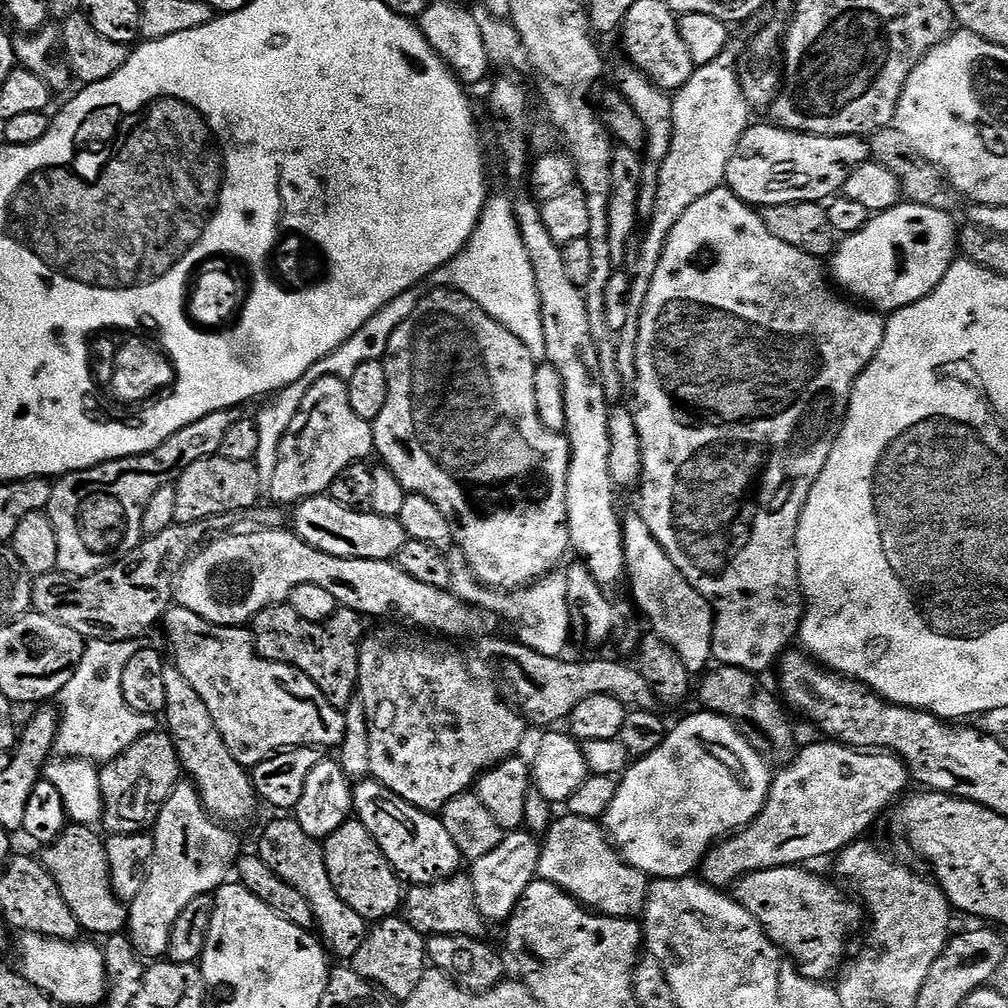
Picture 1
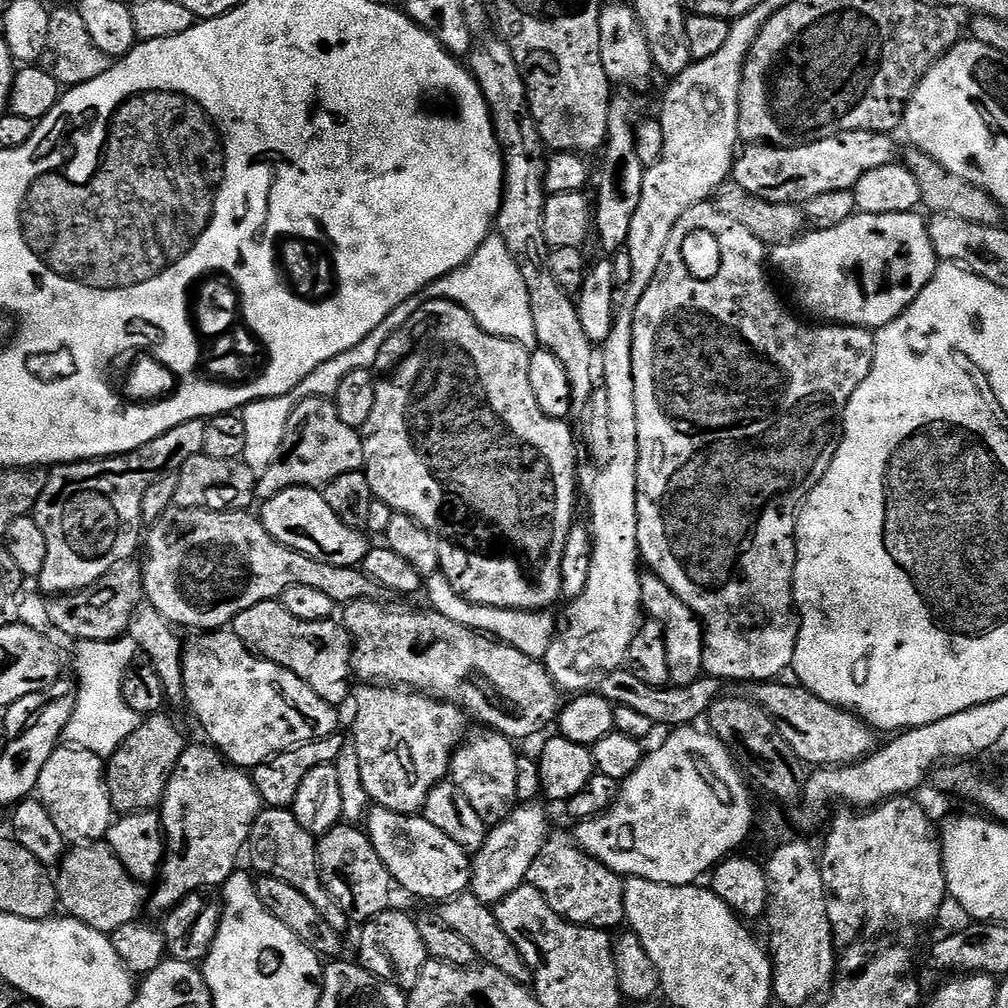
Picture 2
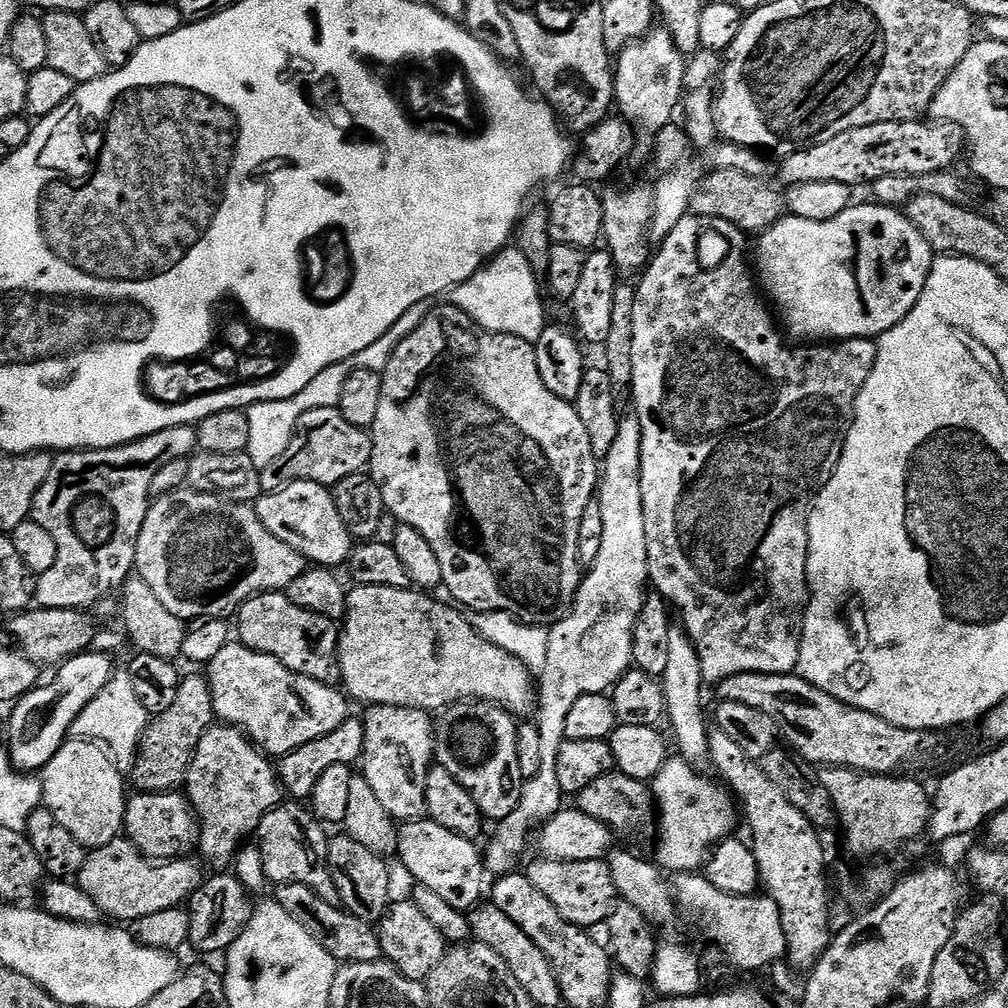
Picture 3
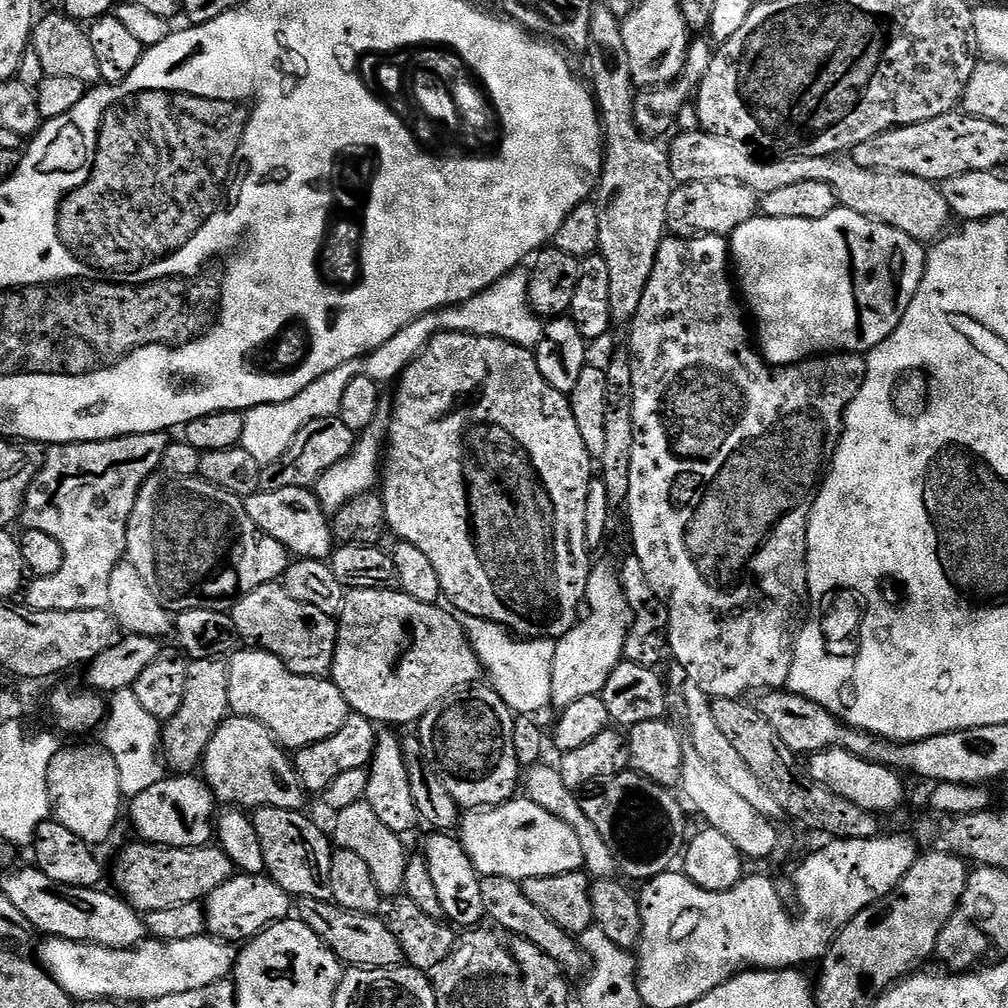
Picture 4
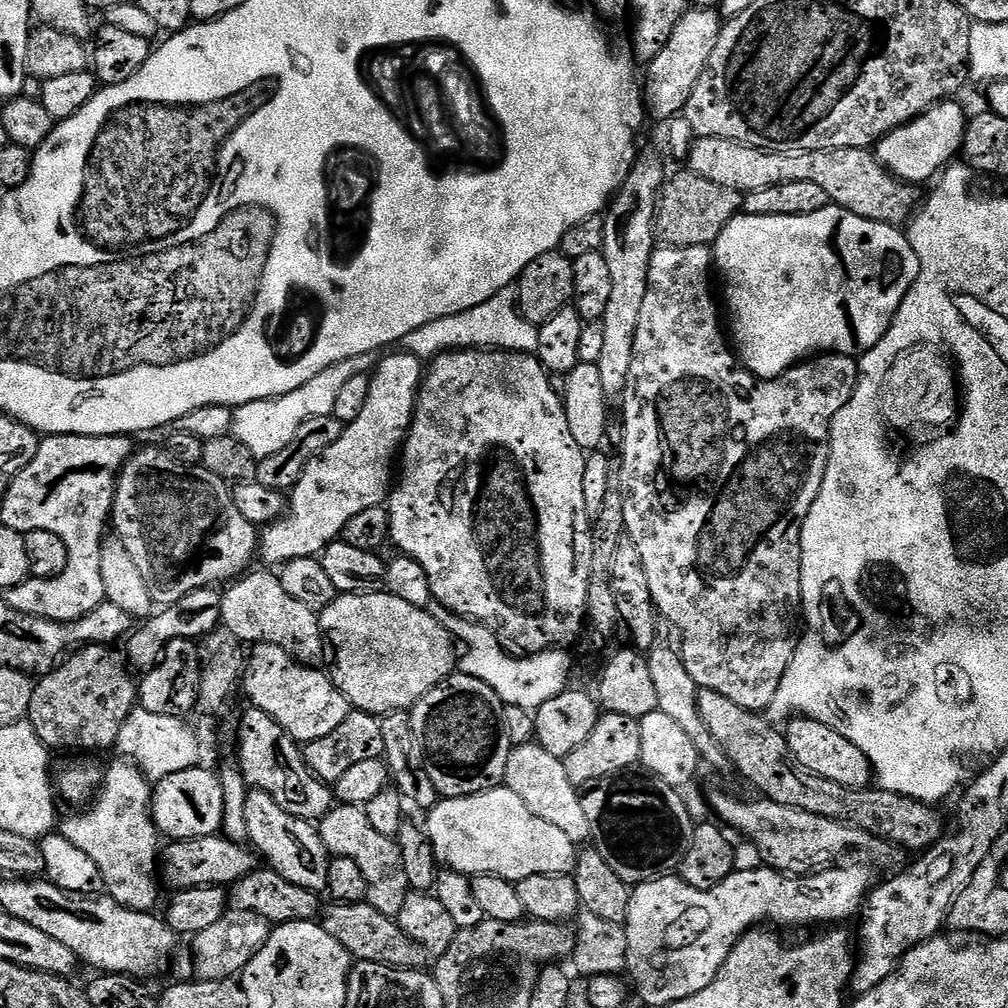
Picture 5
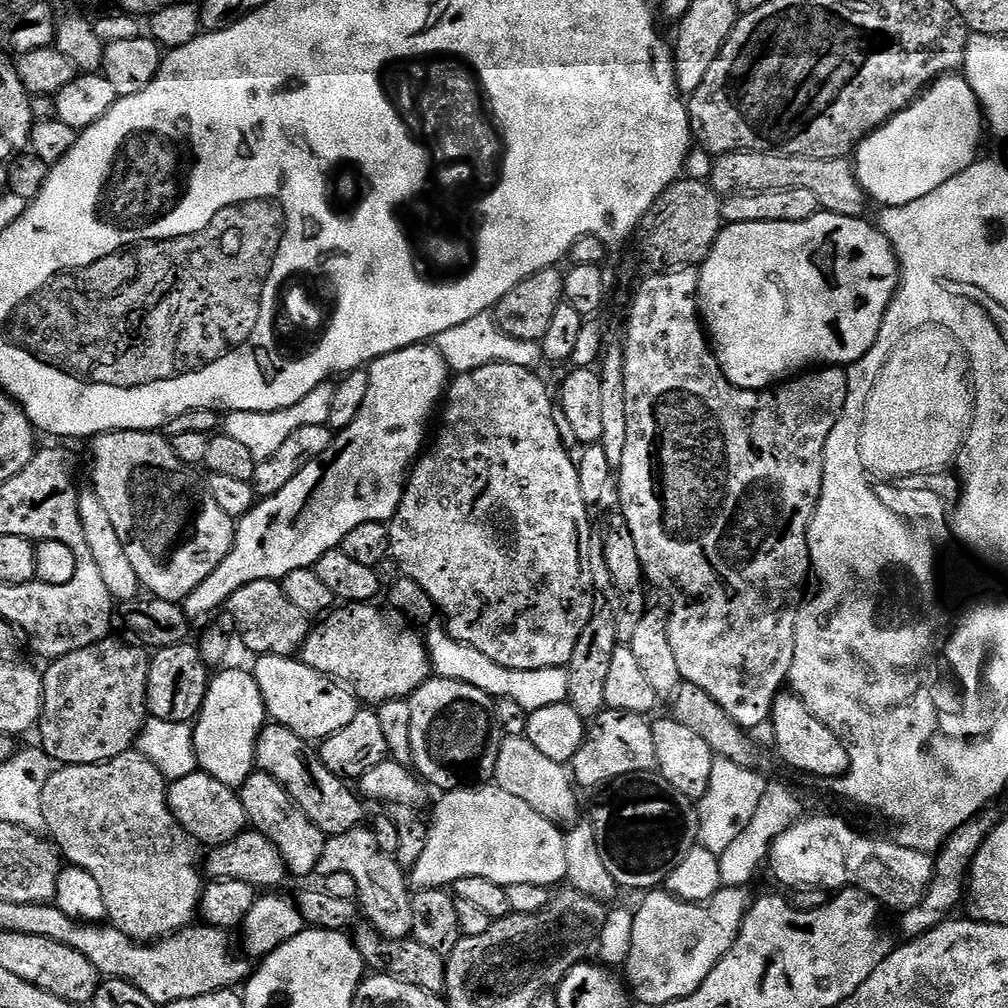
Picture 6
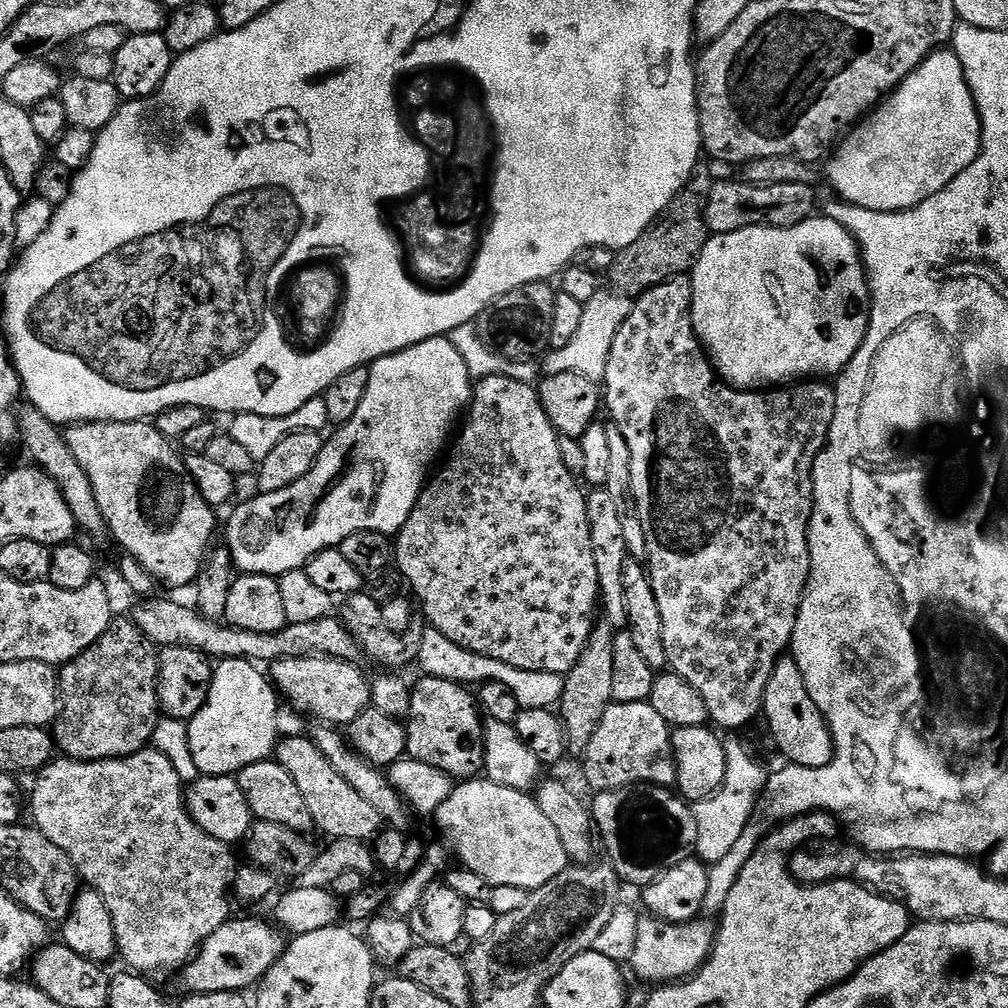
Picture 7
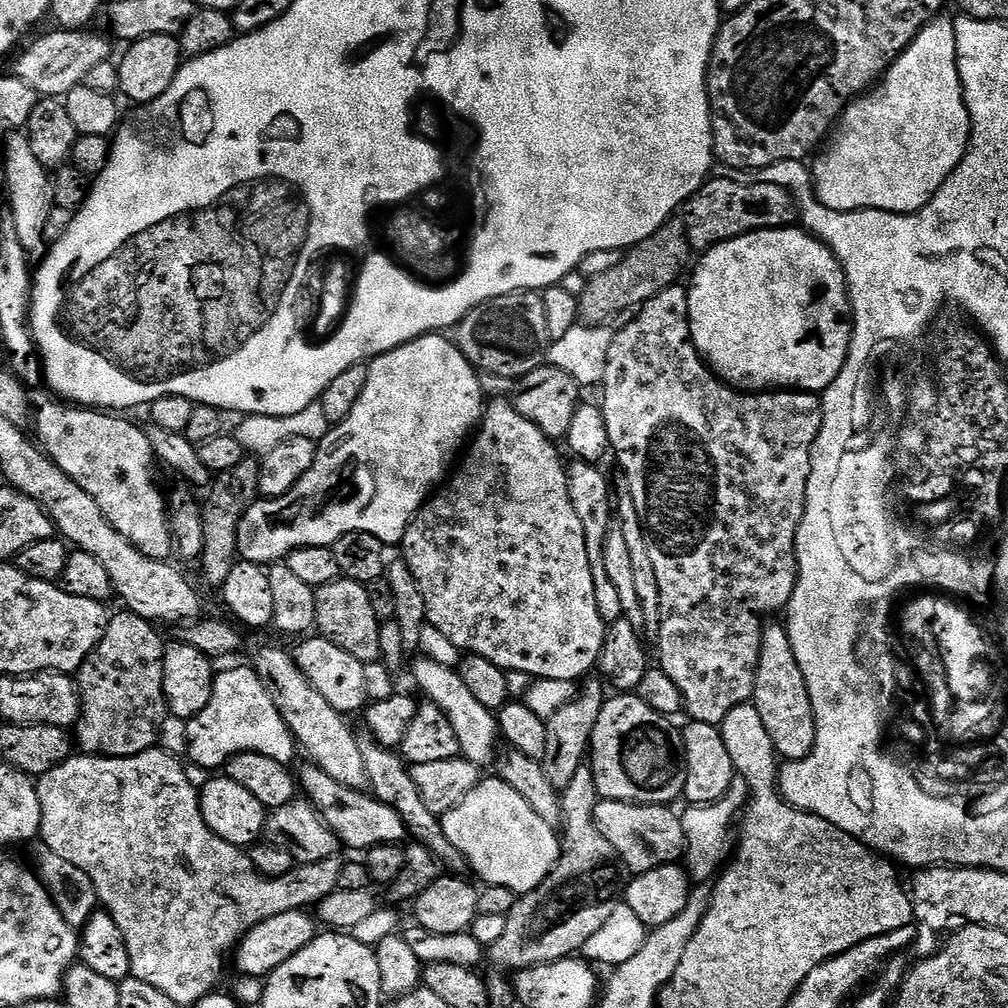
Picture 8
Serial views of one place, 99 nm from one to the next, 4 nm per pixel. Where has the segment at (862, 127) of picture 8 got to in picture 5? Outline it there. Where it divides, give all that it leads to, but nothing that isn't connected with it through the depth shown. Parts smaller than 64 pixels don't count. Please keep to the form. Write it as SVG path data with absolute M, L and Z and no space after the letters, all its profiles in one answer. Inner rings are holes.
M955 99L935 104L928 112L922 113L917 120L903 124L888 133L879 144L875 145L874 155L889 172L906 184L921 186L928 179L939 177L944 169L953 163L958 149L964 143L966 115L964 108Z

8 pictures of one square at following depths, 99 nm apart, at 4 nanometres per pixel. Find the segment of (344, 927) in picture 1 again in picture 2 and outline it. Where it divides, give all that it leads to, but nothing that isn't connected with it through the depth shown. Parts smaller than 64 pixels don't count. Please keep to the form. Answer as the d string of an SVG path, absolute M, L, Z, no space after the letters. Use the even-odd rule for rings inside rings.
M265 807L256 820L254 829L254 848L269 864L271 875L294 885L298 890L308 893L313 900L323 902L330 893L318 871L318 842L308 826L295 816L288 808Z

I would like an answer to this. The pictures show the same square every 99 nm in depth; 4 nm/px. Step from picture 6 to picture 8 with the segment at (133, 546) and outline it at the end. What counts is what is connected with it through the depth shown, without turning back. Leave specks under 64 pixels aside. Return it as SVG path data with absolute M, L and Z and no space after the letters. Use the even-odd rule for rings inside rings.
M55 402L56 404L44 404L35 409L34 428L36 424L35 439L41 448L48 453L56 465L59 466L69 476L98 502L98 510L142 554L146 554L155 560L169 559L174 552L174 537L172 525L170 523L170 504L160 493L160 488L156 485L156 468L158 461L147 431L143 427L131 424L128 420L119 420L119 415L109 414L104 410L86 408L83 406L73 406L68 402Z

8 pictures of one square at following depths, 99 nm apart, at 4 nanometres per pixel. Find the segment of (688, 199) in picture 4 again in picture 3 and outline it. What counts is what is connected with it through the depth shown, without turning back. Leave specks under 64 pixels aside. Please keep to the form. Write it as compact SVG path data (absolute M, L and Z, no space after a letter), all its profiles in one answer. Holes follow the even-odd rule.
M718 168L703 177L693 196L691 211L697 216L724 219L740 228L745 234L759 234L773 228L786 215L786 200L772 188L764 185L763 179L735 172L733 168Z

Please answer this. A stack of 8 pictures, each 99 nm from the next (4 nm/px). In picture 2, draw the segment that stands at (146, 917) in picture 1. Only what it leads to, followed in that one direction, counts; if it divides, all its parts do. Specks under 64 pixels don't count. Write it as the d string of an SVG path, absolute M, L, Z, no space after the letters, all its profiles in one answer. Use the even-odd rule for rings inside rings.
M189 743L175 774L168 777L168 789L162 801L162 819L170 851L158 873L156 892L154 888L150 896L150 908L156 912L168 912L178 907L199 888L216 890L224 885L238 870L239 864L236 863L244 847L247 844L249 847L256 820L265 807L253 773L235 763L227 764L219 756L221 753L212 748Z

